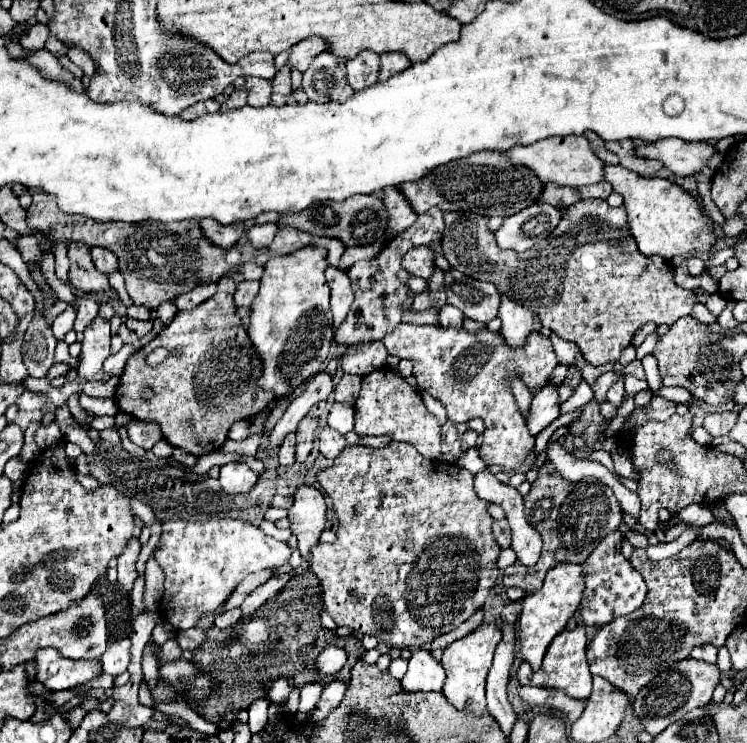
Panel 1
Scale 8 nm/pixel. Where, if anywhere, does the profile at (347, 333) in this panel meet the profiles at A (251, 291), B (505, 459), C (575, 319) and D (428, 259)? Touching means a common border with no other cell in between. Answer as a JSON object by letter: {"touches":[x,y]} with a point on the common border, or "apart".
{"A":"apart","B":{"touches":[391,331]},"C":{"touches":[444,226]},"D":{"touches":[405,255]}}

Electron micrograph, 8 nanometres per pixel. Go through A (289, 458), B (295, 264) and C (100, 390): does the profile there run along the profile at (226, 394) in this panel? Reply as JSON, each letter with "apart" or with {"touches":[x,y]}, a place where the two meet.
{"A":"apart","B":{"touches":[261,362]},"C":{"touches":[116,386]}}

